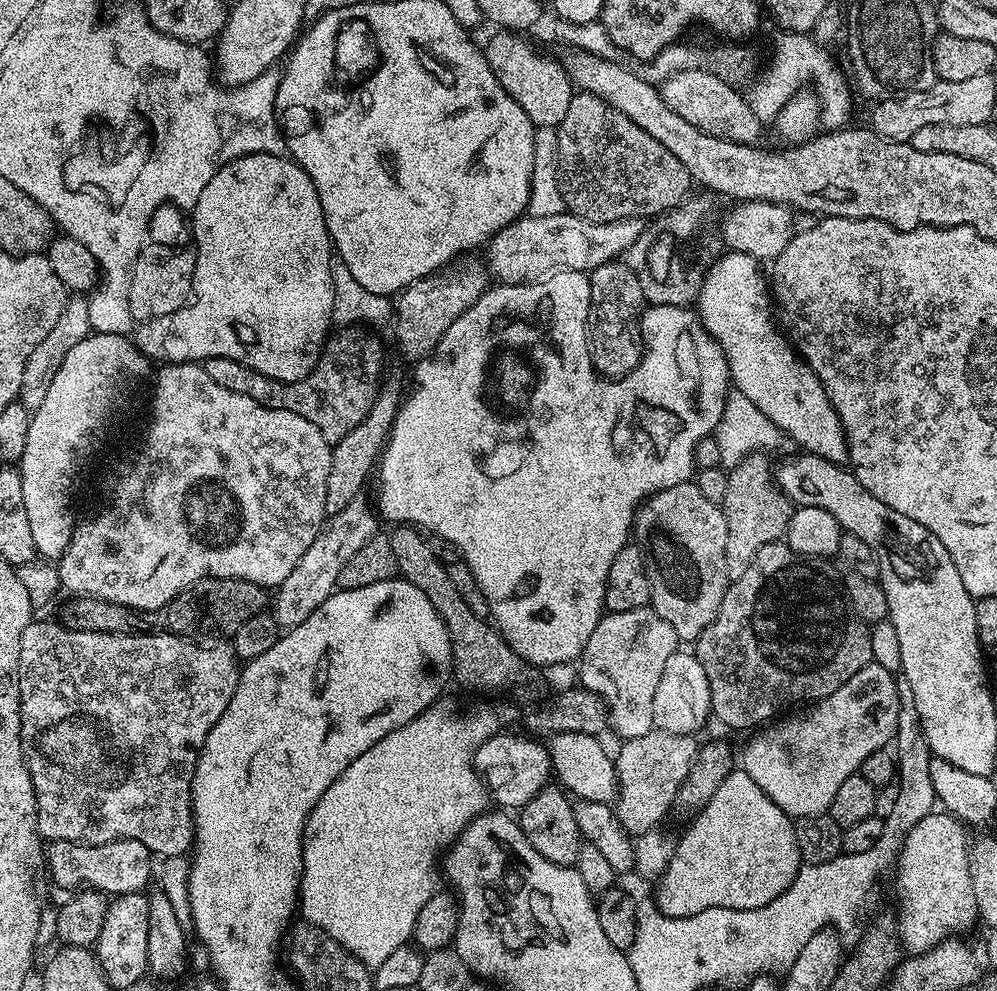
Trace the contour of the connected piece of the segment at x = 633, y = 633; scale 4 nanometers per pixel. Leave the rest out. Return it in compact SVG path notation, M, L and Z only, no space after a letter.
M651 606L638 610L608 612L601 615L598 626L594 626L594 634L590 634L590 642L586 642L578 661L580 667L578 684L579 687L604 699L611 731L613 733L616 731L621 741L642 738L642 734L653 731L654 690L658 690L662 670L666 670L666 658L670 658L676 651L678 641L674 634L674 626L670 626L666 618L658 618L658 614Z

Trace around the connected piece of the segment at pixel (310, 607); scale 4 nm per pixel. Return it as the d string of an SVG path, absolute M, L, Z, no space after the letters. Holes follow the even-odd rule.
M354 502L346 506L346 510L335 513L320 529L318 538L310 542L310 550L302 554L302 562L290 570L286 582L282 582L274 592L274 603L270 608L270 615L276 621L277 629L287 630L294 626L302 626L326 598L330 598L338 588L338 574L342 574L342 566L366 546L378 534L376 520L378 516L361 502ZM276 604L276 605L275 605Z

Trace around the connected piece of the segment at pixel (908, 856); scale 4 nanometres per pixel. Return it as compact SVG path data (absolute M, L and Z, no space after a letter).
M933 810L906 838L903 850L894 865L894 877L896 876L896 900L900 903L898 911L898 931L901 945L909 953L919 954L929 952L934 946L938 946L943 940L968 934L975 924L978 924L976 911L976 899L974 898L974 882L970 876L970 836L967 836L965 825L955 816L943 811Z

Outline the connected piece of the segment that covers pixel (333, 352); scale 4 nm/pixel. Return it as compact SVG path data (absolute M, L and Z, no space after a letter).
M348 326L337 332L340 333L325 343L320 361L311 374L293 384L272 380L230 358L210 358L203 361L202 366L206 374L218 382L218 386L232 390L234 394L246 394L246 398L254 398L254 402L267 408L290 410L306 418L306 422L314 422L314 426L322 430L322 438L334 445L346 438L346 434L350 434L350 430L354 430L354 426L358 426L366 414L370 414L370 406L374 406L374 398L380 393L382 377L386 372L384 344L372 333L375 331Z

